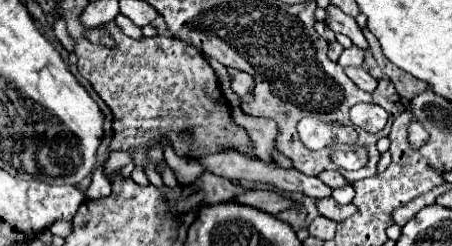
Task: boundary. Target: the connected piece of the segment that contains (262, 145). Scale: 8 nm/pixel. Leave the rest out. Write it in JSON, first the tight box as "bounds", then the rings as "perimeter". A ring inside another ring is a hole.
{"bounds":[208,59,278,165],"perimeter":[[[208,59],[208,63],[212,65],[214,73],[222,77],[222,91],[224,91],[224,95],[232,107],[232,117],[240,127],[244,127],[248,131],[250,139],[254,141],[254,149],[256,149],[258,159],[276,165],[272,159],[272,153],[276,151],[276,137],[278,137],[276,123],[270,119],[264,119],[264,117],[250,117],[248,113],[244,113],[240,109],[240,95],[236,95],[232,91],[232,79],[230,79],[228,67],[224,67],[222,63],[212,61],[212,59]]]}

